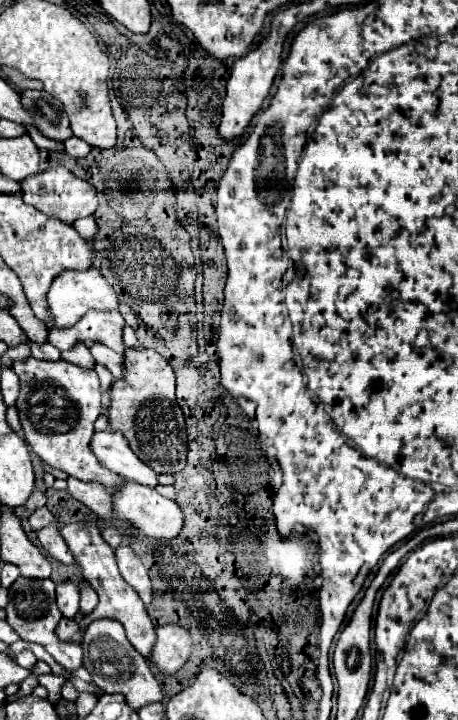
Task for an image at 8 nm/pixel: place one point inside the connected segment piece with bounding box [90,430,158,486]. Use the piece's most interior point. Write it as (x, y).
(112, 451)

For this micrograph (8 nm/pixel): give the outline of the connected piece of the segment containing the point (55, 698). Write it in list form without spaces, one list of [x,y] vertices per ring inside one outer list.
[[[53,673],[40,675],[38,677],[39,684],[46,688],[49,696],[48,700],[52,704],[56,704],[61,699],[61,687],[64,683],[64,678],[56,676]]]

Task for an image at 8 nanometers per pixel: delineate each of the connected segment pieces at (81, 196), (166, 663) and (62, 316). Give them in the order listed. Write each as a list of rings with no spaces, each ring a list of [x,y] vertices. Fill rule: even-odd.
[[[56,166],[56,168],[48,168],[44,172],[38,172],[34,176],[28,176],[20,182],[22,186],[22,200],[30,206],[34,206],[36,210],[44,212],[46,216],[54,216],[66,224],[72,224],[78,218],[84,216],[92,216],[96,206],[98,206],[98,198],[96,198],[96,188],[92,184],[88,184],[86,180],[74,176],[70,170],[66,170],[64,166]]]
[[[166,624],[156,628],[156,642],[150,660],[160,674],[164,676],[176,674],[190,658],[190,652],[192,652],[190,636],[182,626]]]
[[[88,268],[84,272],[68,270],[68,272],[58,274],[50,284],[46,302],[48,302],[48,314],[52,316],[52,328],[70,328],[92,308],[96,310],[118,308],[118,296],[114,288],[100,276],[96,268]]]

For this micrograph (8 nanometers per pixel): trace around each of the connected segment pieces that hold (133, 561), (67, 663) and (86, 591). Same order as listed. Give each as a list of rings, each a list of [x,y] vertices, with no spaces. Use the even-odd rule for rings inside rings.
[[[118,546],[114,550],[116,556],[116,564],[118,570],[122,572],[122,578],[136,588],[136,592],[140,594],[144,604],[150,604],[152,600],[152,590],[150,590],[150,578],[148,578],[148,570],[142,566],[140,558],[134,554],[134,550],[130,546]]]
[[[20,576],[12,586],[10,586],[10,600],[6,604],[6,622],[20,634],[22,640],[28,642],[36,642],[42,644],[52,656],[54,660],[70,670],[76,670],[82,666],[82,650],[80,648],[72,648],[70,644],[60,644],[54,636],[54,628],[60,622],[60,610],[56,608],[56,598],[54,598],[54,582],[52,580],[32,580],[32,578],[24,578]]]
[[[82,582],[82,586],[80,586],[80,594],[82,594],[80,596],[80,610],[84,614],[90,614],[98,604],[98,594],[86,582]]]

